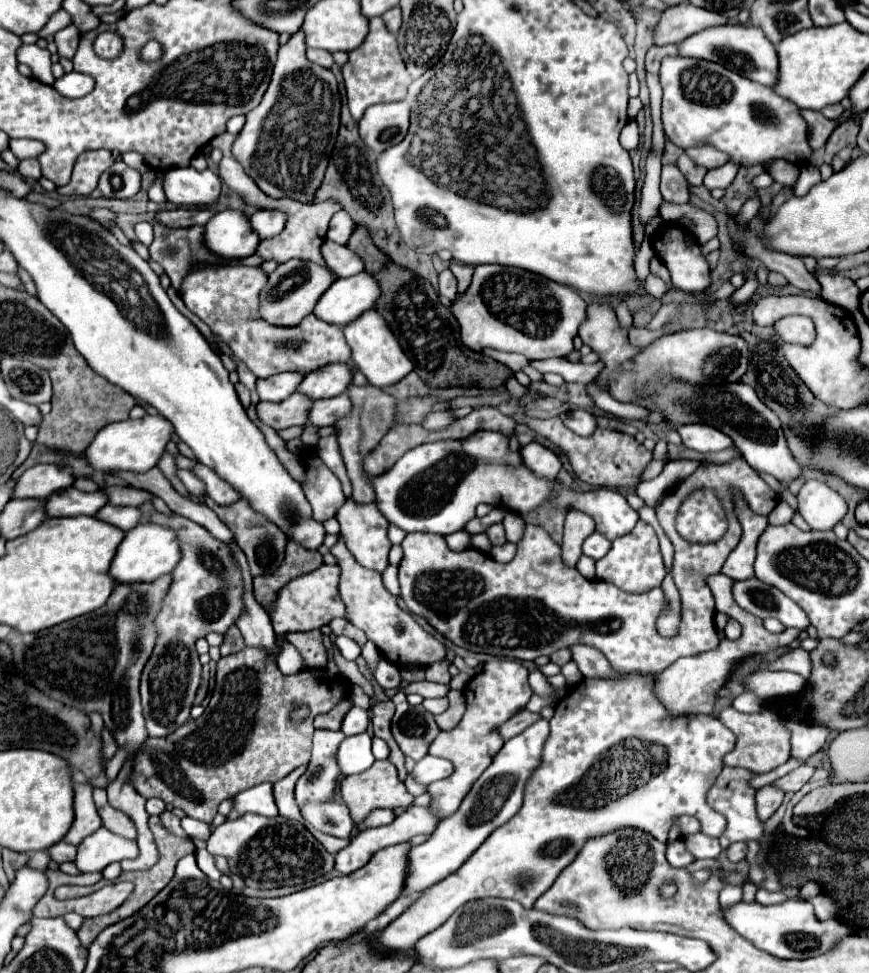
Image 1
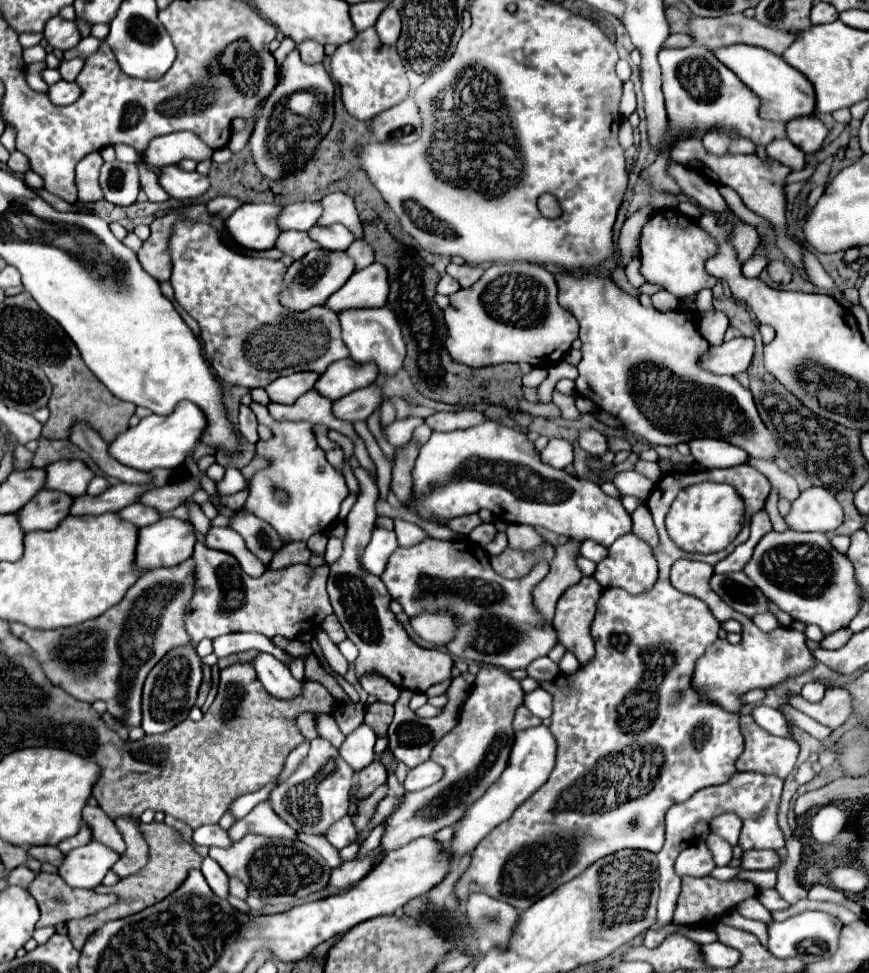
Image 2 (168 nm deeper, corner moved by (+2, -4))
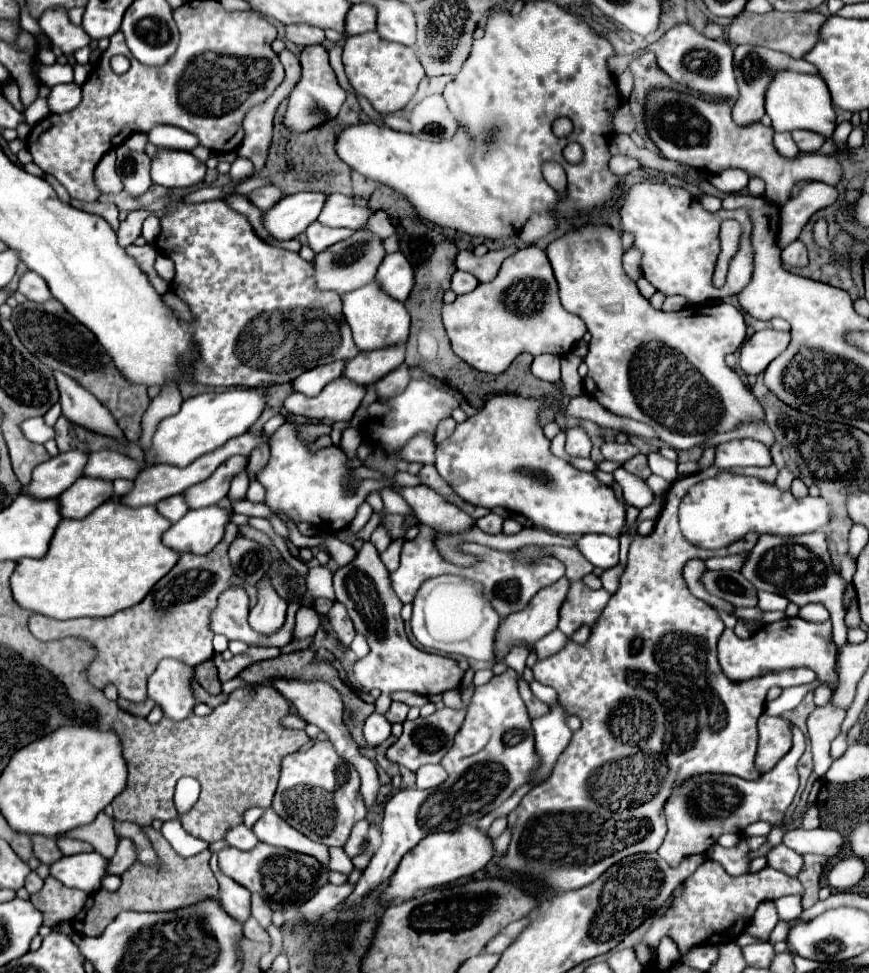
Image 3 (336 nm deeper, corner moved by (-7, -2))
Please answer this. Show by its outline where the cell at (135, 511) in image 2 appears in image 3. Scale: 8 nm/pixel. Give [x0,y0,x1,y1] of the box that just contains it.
[155,494,189,524]

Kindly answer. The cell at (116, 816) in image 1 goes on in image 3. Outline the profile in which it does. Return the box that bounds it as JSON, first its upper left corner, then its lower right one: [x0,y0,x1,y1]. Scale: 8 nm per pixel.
[67,812,119,858]

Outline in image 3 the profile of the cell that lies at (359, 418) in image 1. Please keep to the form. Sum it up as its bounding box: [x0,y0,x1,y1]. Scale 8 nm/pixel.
[333,542,463,714]

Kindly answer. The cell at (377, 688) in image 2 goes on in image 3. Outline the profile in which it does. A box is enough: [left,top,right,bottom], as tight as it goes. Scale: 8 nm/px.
[391,692,429,708]

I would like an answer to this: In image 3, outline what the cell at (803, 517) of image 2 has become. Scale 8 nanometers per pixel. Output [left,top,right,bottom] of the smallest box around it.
[679,472,831,548]

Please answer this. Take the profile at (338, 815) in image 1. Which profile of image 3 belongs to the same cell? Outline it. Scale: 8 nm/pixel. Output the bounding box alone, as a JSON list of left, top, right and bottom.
[343,820,369,858]

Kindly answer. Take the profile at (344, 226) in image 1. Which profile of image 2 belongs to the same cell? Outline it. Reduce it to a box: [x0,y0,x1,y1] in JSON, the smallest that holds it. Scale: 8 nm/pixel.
[308,224,354,250]

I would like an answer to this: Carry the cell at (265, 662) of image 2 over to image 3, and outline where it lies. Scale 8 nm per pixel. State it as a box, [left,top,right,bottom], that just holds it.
[271,678,379,808]

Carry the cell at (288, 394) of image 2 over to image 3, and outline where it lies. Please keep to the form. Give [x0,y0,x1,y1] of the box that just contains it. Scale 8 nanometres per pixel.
[291,362,345,396]

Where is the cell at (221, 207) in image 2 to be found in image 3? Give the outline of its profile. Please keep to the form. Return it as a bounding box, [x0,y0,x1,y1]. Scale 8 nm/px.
[247,186,283,212]

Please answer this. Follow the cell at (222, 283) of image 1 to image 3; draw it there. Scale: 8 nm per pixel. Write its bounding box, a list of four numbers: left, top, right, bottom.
[157,200,357,388]

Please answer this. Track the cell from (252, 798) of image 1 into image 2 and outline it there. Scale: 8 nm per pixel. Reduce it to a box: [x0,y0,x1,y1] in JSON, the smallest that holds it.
[228,802,296,842]

